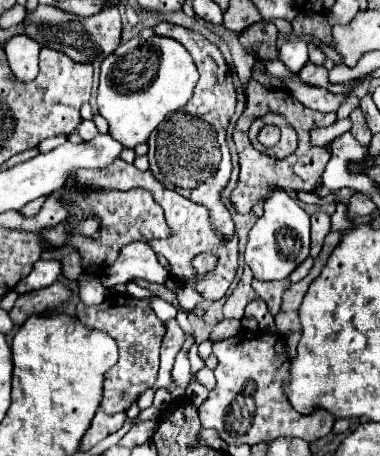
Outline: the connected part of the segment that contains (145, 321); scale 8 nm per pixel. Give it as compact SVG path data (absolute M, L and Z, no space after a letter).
M116 296L116 298L104 300L100 306L86 306L80 302L76 310L78 310L76 316L84 326L108 332L118 344L120 358L106 374L104 398L100 402L100 408L106 414L124 412L130 408L130 402L136 396L140 396L144 390L152 388L158 378L160 344L166 332L164 322L154 314L148 300L132 300L128 296Z

